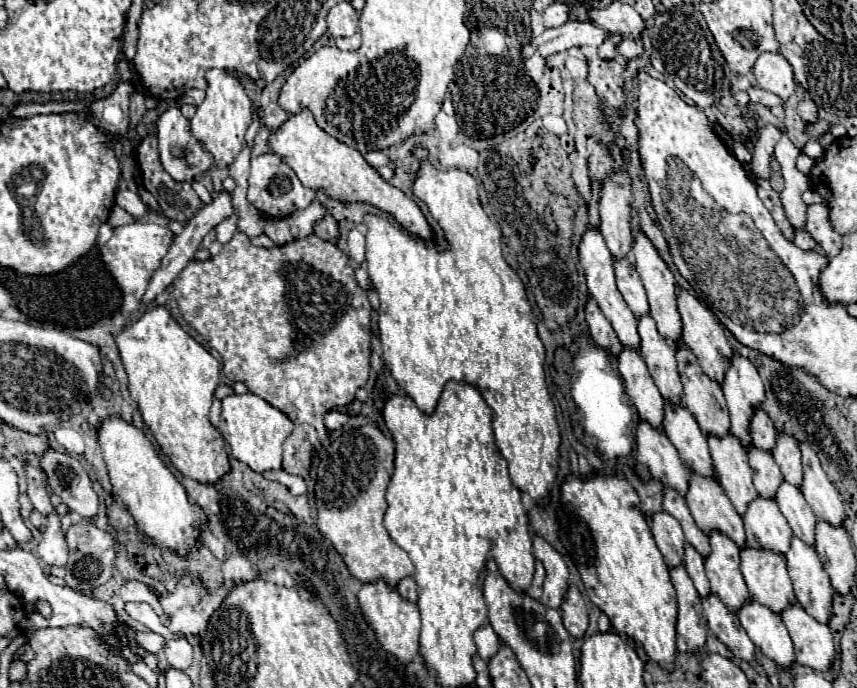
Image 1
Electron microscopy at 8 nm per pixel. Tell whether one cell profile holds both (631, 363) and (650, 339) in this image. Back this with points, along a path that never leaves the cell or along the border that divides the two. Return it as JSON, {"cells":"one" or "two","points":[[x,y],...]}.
{"cells":"two","points":[[642,356],[647,364],[652,380],[661,392],[662,400],[665,401]]}

